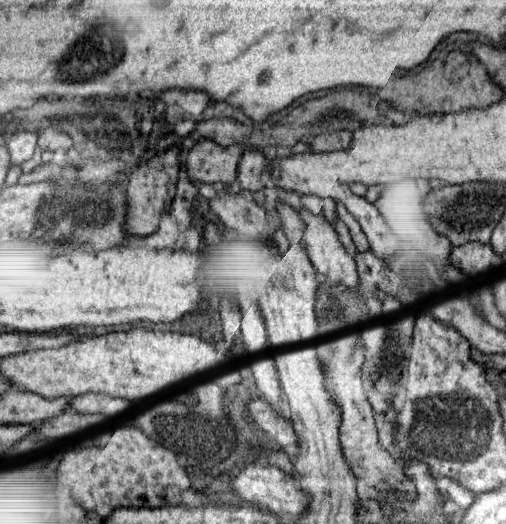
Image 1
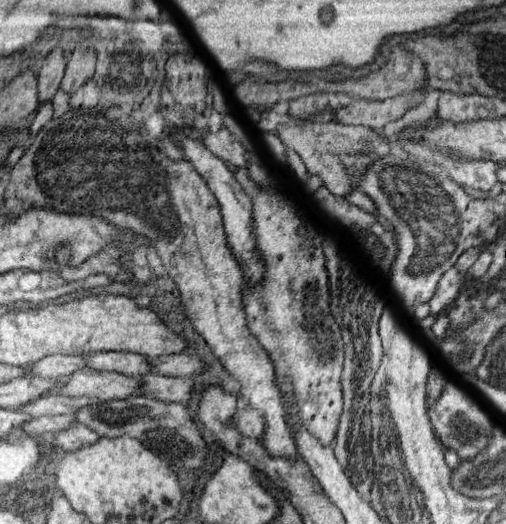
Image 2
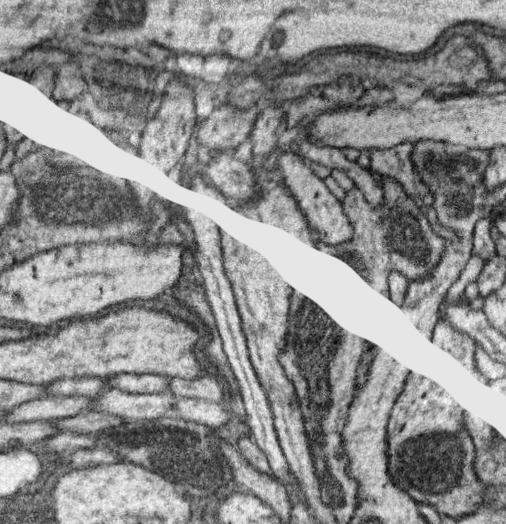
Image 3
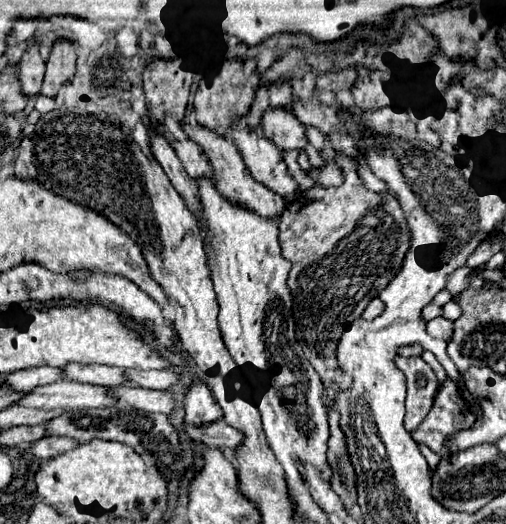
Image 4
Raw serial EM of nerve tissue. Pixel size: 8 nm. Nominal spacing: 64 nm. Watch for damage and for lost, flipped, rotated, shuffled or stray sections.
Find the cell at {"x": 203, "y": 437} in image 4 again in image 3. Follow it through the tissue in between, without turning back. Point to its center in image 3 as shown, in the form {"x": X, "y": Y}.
{"x": 252, "y": 452}

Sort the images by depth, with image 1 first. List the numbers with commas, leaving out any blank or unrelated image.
1, 3, 2, 4

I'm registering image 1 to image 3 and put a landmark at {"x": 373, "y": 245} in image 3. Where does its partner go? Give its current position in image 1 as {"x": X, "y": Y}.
{"x": 373, "y": 277}

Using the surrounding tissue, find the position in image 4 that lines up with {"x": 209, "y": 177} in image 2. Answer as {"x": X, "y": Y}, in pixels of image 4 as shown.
{"x": 187, "y": 200}

